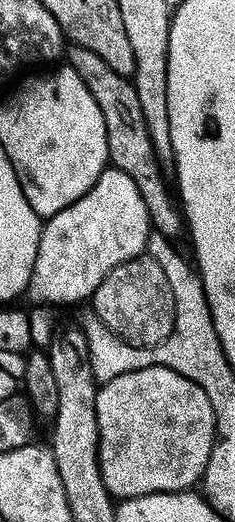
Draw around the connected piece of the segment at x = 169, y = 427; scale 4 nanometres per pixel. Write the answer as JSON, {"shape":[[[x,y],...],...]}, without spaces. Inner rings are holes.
{"shape":[[[166,367],[135,369],[135,373],[123,373],[123,377],[98,386],[95,413],[99,425],[97,464],[103,485],[107,485],[114,500],[164,491],[188,491],[202,482],[213,442],[217,439],[217,426],[211,401],[207,401],[207,393],[203,393],[195,381]]]}

